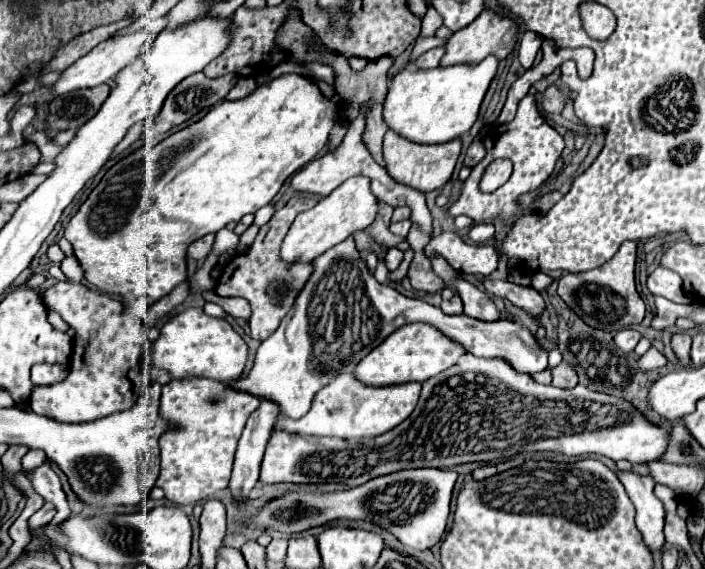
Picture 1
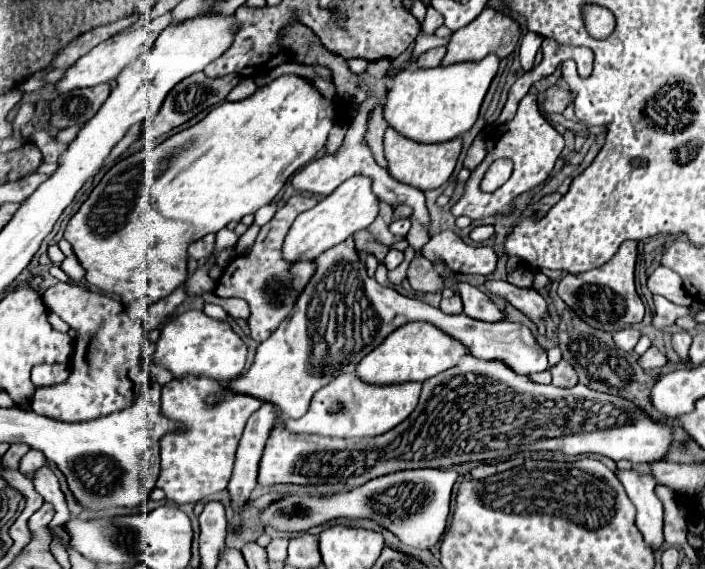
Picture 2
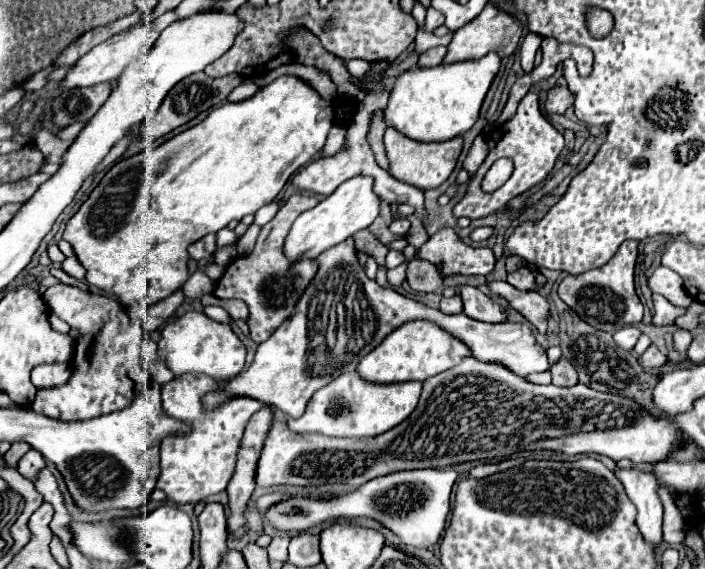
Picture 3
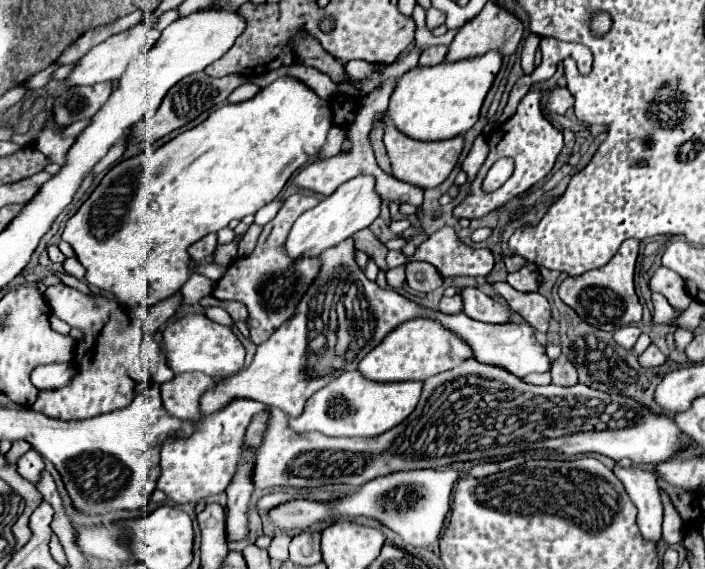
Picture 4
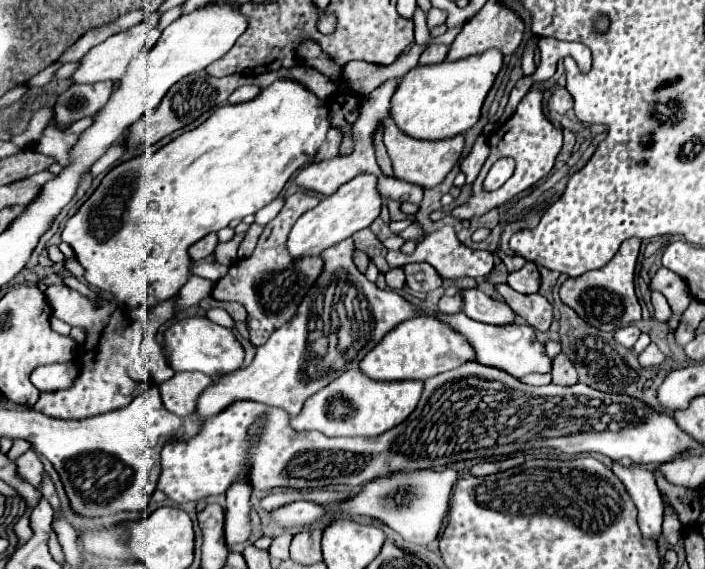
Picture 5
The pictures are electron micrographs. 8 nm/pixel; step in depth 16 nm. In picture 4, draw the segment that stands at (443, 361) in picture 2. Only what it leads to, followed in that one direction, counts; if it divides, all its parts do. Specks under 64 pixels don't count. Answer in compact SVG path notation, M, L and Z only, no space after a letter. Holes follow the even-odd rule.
M412 318L392 330L372 352L368 352L358 370L376 382L402 382L402 380L426 380L440 372L456 368L460 362L474 358L472 348L458 334L432 318Z

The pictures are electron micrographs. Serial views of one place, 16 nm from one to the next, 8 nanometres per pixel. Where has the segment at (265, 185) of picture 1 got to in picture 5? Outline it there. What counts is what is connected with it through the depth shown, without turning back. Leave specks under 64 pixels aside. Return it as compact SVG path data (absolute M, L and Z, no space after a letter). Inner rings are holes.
M276 80L260 96L244 104L218 108L202 126L178 136L148 158L136 156L112 168L96 192L66 222L62 240L72 246L88 284L110 292L120 308L140 304L158 306L170 300L190 276L188 248L232 220L242 220L268 206L290 180L318 152L328 132L326 102L294 80Z

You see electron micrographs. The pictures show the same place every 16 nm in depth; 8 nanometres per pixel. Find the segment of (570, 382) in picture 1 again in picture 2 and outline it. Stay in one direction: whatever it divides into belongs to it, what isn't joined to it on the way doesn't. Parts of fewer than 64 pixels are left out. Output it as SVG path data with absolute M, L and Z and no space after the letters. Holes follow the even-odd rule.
M564 358L550 368L552 372L552 384L554 386L564 386L564 388L572 388L578 384L578 374L574 370L574 366L570 362L566 362Z

